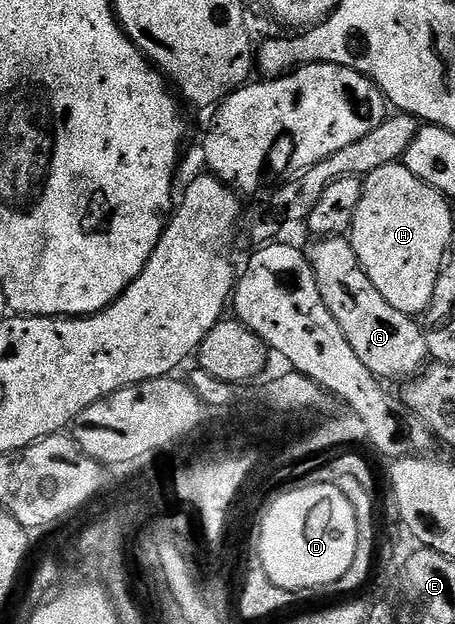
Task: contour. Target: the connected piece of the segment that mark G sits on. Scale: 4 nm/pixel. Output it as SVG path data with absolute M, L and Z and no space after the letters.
M320 237L315 242L316 244L312 248L307 248L307 260L312 265L322 301L325 302L330 317L334 317L334 321L342 329L346 341L350 343L350 349L354 349L354 357L358 357L358 361L362 361L362 365L366 365L366 369L371 375L381 381L389 381L388 379L407 381L413 378L430 359L421 324L415 318L403 315L398 309L394 309L386 301L386 297L382 297L374 289L374 285L366 277L366 273L360 268L352 244L347 238Z

